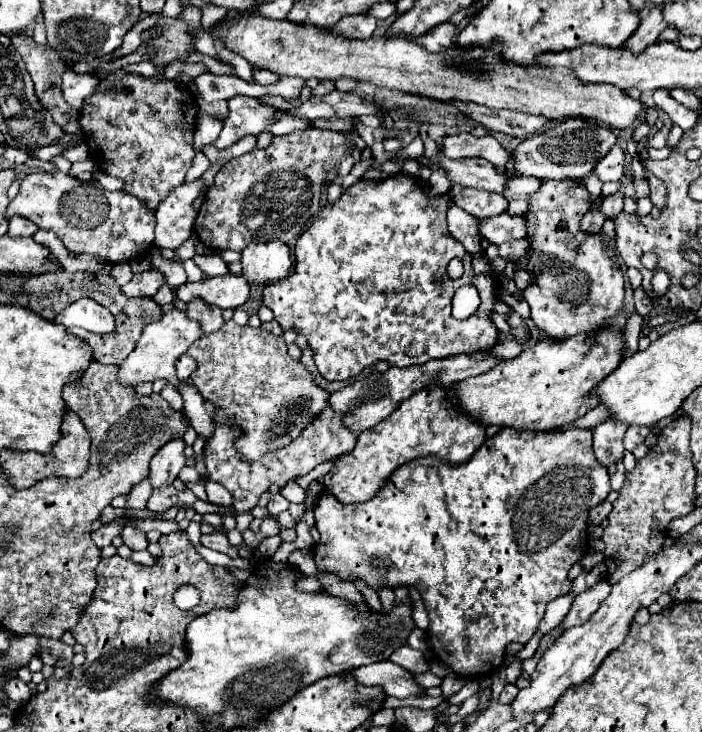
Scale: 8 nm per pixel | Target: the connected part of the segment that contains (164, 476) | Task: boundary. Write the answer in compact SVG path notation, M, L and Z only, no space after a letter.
M172 439L164 449L158 449L158 453L150 461L150 479L152 487L158 489L162 485L172 483L180 469L186 465L186 455L184 455L184 439Z

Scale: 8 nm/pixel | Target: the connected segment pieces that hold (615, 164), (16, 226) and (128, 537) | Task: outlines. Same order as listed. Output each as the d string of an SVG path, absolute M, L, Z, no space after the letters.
M614 145L608 155L596 165L594 169L594 175L602 181L602 183L608 183L608 181L620 181L624 177L624 151Z
M12 217L12 219L8 219L10 221L10 225L8 225L8 235L10 237L32 237L36 231L38 231L38 227L36 225L32 225L32 221L28 221L26 217Z
M124 527L122 533L120 533L124 545L128 545L132 551L140 551L140 549L146 549L148 547L148 541L146 541L146 535L140 531L140 529L134 529L134 527Z

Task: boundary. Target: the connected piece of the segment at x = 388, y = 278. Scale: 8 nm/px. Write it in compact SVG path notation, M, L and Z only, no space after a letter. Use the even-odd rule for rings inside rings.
M396 173L396 175L390 175L382 181L364 181L360 179L358 183L354 183L348 193L342 193L342 197L334 203L334 205L326 205L318 215L316 219L312 221L312 225L300 235L298 243L296 243L296 249L294 249L294 257L296 257L296 265L294 265L294 271L292 275L272 283L272 285L266 285L264 287L264 305L268 309L272 309L274 313L274 319L280 323L280 327L284 331L294 331L294 333L302 333L308 341L308 347L312 349L314 353L314 363L320 371L320 375L328 381L346 381L354 375L360 375L366 367L378 363L378 361L386 361L388 365L394 365L394 367L410 367L410 365L422 365L430 359L444 359L444 357L452 357L452 355L458 355L458 353L466 353L466 355L472 355L472 353L480 353L480 351L492 351L496 345L498 345L498 337L500 337L500 331L498 327L492 323L490 319L490 313L494 311L494 305L498 301L496 297L496 291L500 289L500 275L494 273L494 271L486 271L486 273L480 273L476 275L474 269L472 269L472 255L462 247L460 241L456 241L452 237L452 233L448 231L448 221L446 221L446 213L448 213L448 207L452 205L452 197L446 193L446 195L438 195L438 197L430 197L426 193L426 189L422 187L420 179L416 179L414 175L410 173ZM454 257L460 257L462 263L464 263L464 275L460 279L450 279L448 271L446 271L446 265L454 259ZM432 277L438 277L442 281L442 287L438 287ZM472 283L478 293L480 293L480 307L464 321L458 321L452 317L452 297L456 293L458 287L462 285L468 285Z

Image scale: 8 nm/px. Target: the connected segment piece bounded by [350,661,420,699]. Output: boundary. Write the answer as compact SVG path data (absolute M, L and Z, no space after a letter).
M380 661L376 665L364 665L360 669L350 671L356 681L362 685L378 685L384 689L386 695L396 697L396 699L406 699L410 695L416 695L420 687L414 681L414 675L400 665L392 661Z

